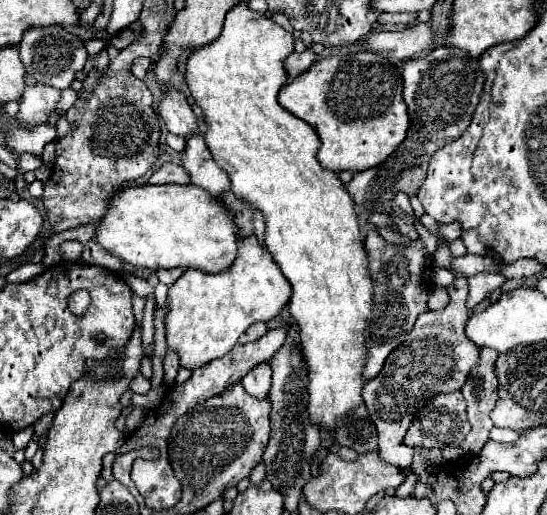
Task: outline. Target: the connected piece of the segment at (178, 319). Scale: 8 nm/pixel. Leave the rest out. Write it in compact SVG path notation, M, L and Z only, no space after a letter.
M239 237L237 245L239 251L229 271L205 273L187 269L169 287L171 309L165 319L167 345L177 351L181 367L197 369L211 359L223 357L253 323L275 319L289 303L291 283L257 237Z

